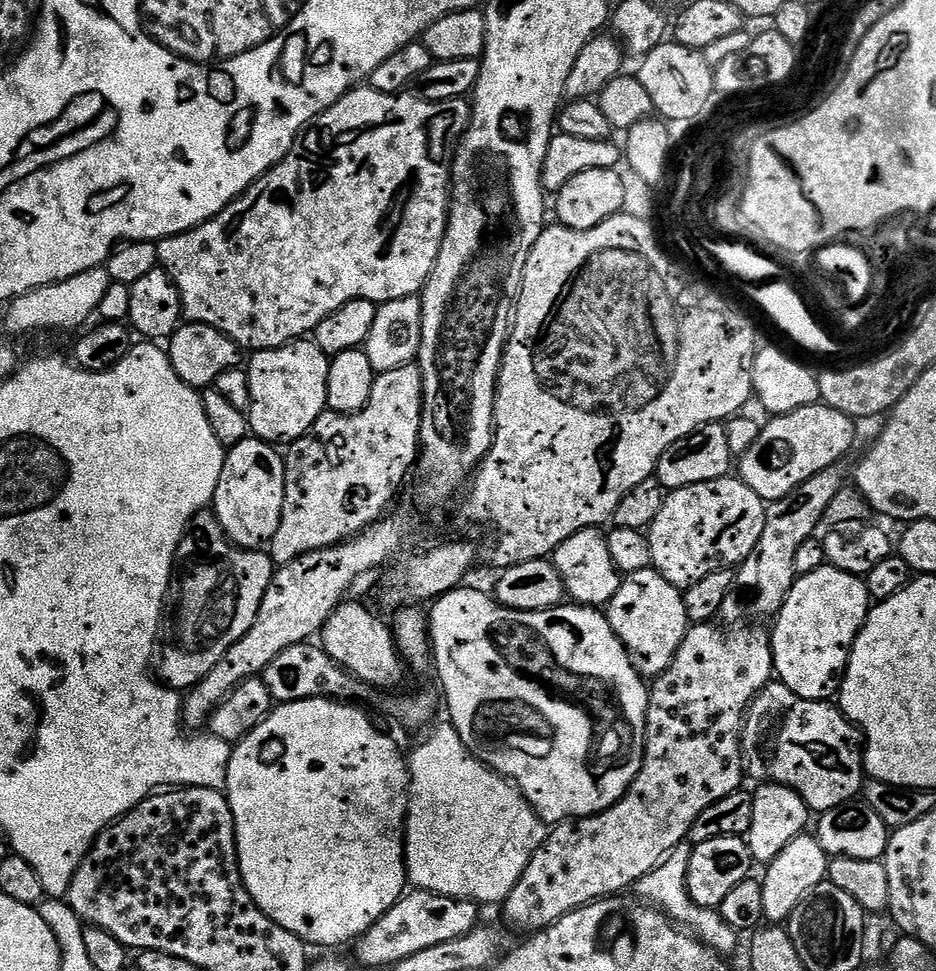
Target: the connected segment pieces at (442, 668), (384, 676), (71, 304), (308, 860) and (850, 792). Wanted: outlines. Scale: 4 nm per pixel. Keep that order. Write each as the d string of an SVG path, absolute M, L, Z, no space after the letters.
M468 586L455 588L452 592L437 597L431 608L432 612L429 611L427 617L434 672L436 668L436 676L444 687L444 700L448 703L447 719L452 727L458 730L458 738L462 738L462 742L468 747L468 753L477 757L499 776L511 780L545 825L555 826L578 820L581 816L596 816L607 808L613 808L628 793L628 787L634 782L644 761L644 727L648 725L650 688L645 677L641 676L632 664L618 634L614 634L607 615L599 607L577 606L572 602L537 612L519 612L502 606L489 593L487 596L486 593Z
M341 602L330 614L318 636L322 647L341 668L345 668L363 685L382 690L398 687L408 675L403 656L396 647L396 637L387 623L383 624L364 604Z
M107 267L86 270L82 274L74 274L74 278L66 278L57 284L27 292L25 296L17 296L7 305L8 328L12 332L48 332L51 328L76 328L88 315L97 311L102 302L102 294L112 284L108 277Z
M317 698L317 699L314 699L314 700L290 700L290 701L287 701L287 702L284 702L284 703L281 703L281 704L280 704L280 705L279 705L279 706L276 706L276 707L273 707L273 709L272 709L272 713L271 713L271 714L269 714L269 716L268 716L268 717L266 717L266 718L265 718L265 719L264 719L264 721L263 721L263 722L262 722L262 723L260 723L260 725L258 725L258 727L257 727L257 728L255 728L255 729L254 729L254 731L252 731L252 732L251 732L251 733L250 733L250 735L249 735L249 736L245 736L245 737L244 737L244 739L243 739L243 740L241 740L241 741L239 741L239 743L237 743L237 744L236 744L236 745L235 745L235 747L233 747L233 749L232 749L232 757L231 757L231 758L230 758L230 762L229 762L229 763L228 763L228 779L227 779L227 781L226 781L226 795L227 795L227 797L228 797L228 805L229 805L229 806L230 806L230 810L231 810L231 811L232 811L232 813L233 813L233 814L234 814L234 826L235 826L235 827L236 827L236 856L237 856L237 858L238 858L238 859L240 859L240 877L242 877L242 879L244 879L244 888L245 888L245 890L247 890L247 891L248 891L248 893L250 893L250 894L251 894L251 896L252 896L252 900L253 900L253 901L254 901L254 903L255 903L255 904L257 904L257 905L258 905L258 907L260 907L260 909L262 909L262 910L263 910L263 912L265 912L265 914L267 914L267 916L269 916L269 918L271 918L271 920L272 920L272 921L274 921L274 923L275 923L275 924L277 924L277 925L278 925L278 926L282 926L282 930L290 930L290 934L294 934L294 935L295 935L295 936L296 936L296 937L298 937L298 938L299 938L299 940L302 940L302 941L304 941L304 943L305 943L305 945L308 945L308 946L313 946L313 945L312 945L312 944L317 944L317 946L318 946L318 947L320 947L320 948L324 948L324 949L320 949L320 950L336 950L336 947L338 947L338 946L339 946L339 944L348 944L348 943L349 943L349 944L348 944L348 945L351 945L351 944L352 944L352 943L353 943L353 942L355 942L355 941L357 941L357 940L359 940L359 939L360 939L360 937L361 937L361 936L363 936L363 934L364 934L364 932L365 932L365 931L366 931L366 930L370 930L370 926L374 926L374 922L378 922L378 918L382 918L382 917L383 917L383 916L385 916L385 914L387 914L387 913L388 913L388 911L389 911L389 910L391 910L391 909L392 909L392 907L394 907L394 905L395 905L395 904L397 904L397 903L398 903L398 901L399 901L399 900L400 900L400 897L401 897L401 896L403 896L403 895L405 895L405 892L406 892L406 887L405 887L405 888L404 888L404 884L405 884L405 885L407 885L407 884L408 884L408 883L409 883L409 878L408 878L408 869L407 869L407 867L406 867L406 865L405 865L405 863L404 863L404 837L403 837L403 835L402 835L402 829L403 829L403 828L404 828L404 827L405 827L405 824L406 824L406 809L407 809L407 806L408 806L408 802L409 802L409 797L408 797L408 796L407 796L407 795L406 795L406 793L407 793L407 792L408 792L408 791L409 791L409 788L410 788L410 777L409 777L409 775L408 775L408 762L407 762L407 759L406 759L406 756L405 756L405 753L403 753L403 754L402 754L402 753L400 753L400 748L399 748L399 746L398 746L398 745L396 745L396 744L395 744L395 742L394 742L394 741L392 741L392 740L391 740L391 738L390 738L390 737L388 737L388 736L387 736L387 734L386 734L386 733L384 733L384 732L379 732L379 730L378 730L378 729L376 729L376 728L375 728L375 726L374 726L374 725L372 725L372 720L371 720L371 718L370 718L370 717L368 717L368 716L367 716L367 714L366 714L366 713L364 713L364 712L363 712L363 710L362 710L362 709L360 709L360 708L355 708L355 706L354 706L354 705L355 705L355 703L352 703L352 702L341 702L341 701L339 701L339 700L334 700L334 699L331 699L331 698Z
M779 682L767 684L756 695L744 718L740 750L747 775L756 782L771 781L794 790L806 802L809 813L823 814L843 804L851 804L861 795L866 783L862 736L855 724L835 703L804 700Z

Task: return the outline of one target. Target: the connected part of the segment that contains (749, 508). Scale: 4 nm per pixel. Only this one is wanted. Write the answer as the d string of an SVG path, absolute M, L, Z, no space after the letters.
M731 475L723 476L720 480L714 482L702 482L694 486L686 486L685 488L673 488L665 495L662 502L662 510L658 510L658 518L654 518L652 527L647 529L646 535L650 542L650 554L652 555L652 568L662 574L662 578L666 578L666 582L670 582L678 589L689 588L694 582L698 582L702 578L706 578L706 574L714 574L715 572L723 572L725 570L735 569L750 554L750 550L754 550L754 546L758 546L758 542L762 538L762 526L766 522L766 501L758 494L754 494L754 490L750 490L750 486L746 486L744 481L739 478L733 478Z

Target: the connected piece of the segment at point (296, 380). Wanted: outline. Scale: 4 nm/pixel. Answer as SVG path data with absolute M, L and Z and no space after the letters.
M301 338L280 348L264 348L261 352L252 352L250 358L252 361L246 364L246 371L250 382L250 406L247 413L251 435L273 446L288 446L292 441L307 436L316 419L328 408L326 386L330 374L330 357L317 346L315 339Z

